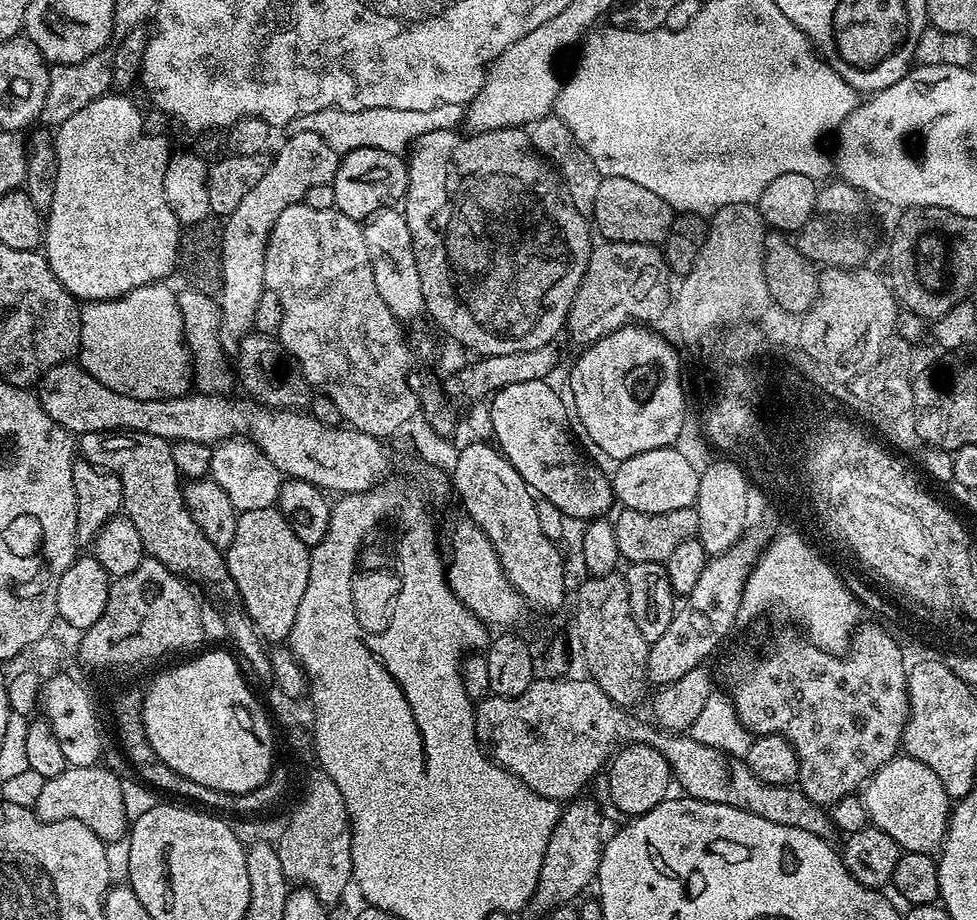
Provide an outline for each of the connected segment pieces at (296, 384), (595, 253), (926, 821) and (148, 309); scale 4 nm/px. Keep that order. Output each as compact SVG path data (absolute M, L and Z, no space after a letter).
M255 330L249 332L246 338L242 338L240 351L235 353L234 372L238 377L239 387L244 387L249 392L245 393L253 401L266 408L304 410L309 407L310 385L304 378L304 371L284 350L279 339L264 336Z
M601 241L591 252L583 280L572 297L568 311L566 334L577 348L585 348L600 341L606 334L637 322L652 324L668 308L671 295L665 294L672 275L663 251L646 243Z
M907 754L897 755L890 762L886 762L879 768L868 783L862 789L862 799L871 827L880 828L905 852L927 852L935 853L943 845L944 835L948 829L948 817L950 815L950 798L938 782L938 774L930 770L930 766L922 766L913 756Z
M164 282L147 284L138 290L130 290L124 296L119 296L116 300L93 300L85 303L80 309L80 350L78 353L80 367L85 368L94 378L98 378L98 382L110 386L110 390L114 390L118 394L126 394L130 398L138 398L139 400L164 400L167 396L185 395L193 387L192 362L184 340L183 320L177 304L177 293L175 291L171 292L167 288L168 286Z

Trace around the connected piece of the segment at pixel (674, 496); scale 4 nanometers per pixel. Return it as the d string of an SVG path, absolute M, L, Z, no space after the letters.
M669 446L659 448L658 450L646 450L634 454L630 458L619 461L615 465L616 473L611 473L612 494L617 501L621 500L621 505L630 510L638 510L646 514L662 514L670 510L682 510L695 505L698 498L698 482L700 481L700 472L695 468L682 453L679 452L679 447Z

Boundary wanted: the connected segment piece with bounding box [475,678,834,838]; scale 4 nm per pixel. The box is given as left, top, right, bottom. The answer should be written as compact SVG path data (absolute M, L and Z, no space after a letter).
M537 678L533 680L532 684L526 691L517 696L493 696L488 695L482 701L475 705L476 710L476 737L480 739L480 747L500 765L501 768L506 769L507 772L512 772L518 777L523 784L530 786L530 790L534 790L539 796L545 796L557 802L571 802L581 795L580 792L592 780L592 775L596 771L603 769L605 765L611 761L612 757L616 755L617 751L629 744L645 744L654 750L658 750L658 754L662 754L662 758L666 758L666 762L672 768L672 775L675 783L680 784L679 791L683 795L689 796L691 800L701 800L707 804L725 804L726 806L734 806L746 810L750 814L758 814L758 818L766 818L766 822L778 822L778 826L794 826L798 830L806 830L806 834L814 834L815 836L823 836L825 838L831 837L831 832L834 832L834 825L832 817L821 805L810 802L810 798L806 798L806 794L799 786L792 784L767 784L762 782L762 778L758 778L750 771L747 763L741 757L731 756L722 750L714 750L714 746L702 746L690 734L673 734L665 732L663 728L657 726L655 723L649 722L647 724L644 720L639 720L636 716L631 716L633 713L629 709L621 708L620 705L614 703L610 698L606 698L604 691L596 685L595 680L591 678L583 678L584 680L568 680L569 678Z

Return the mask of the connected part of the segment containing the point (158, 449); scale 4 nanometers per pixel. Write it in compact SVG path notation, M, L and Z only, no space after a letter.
M85 432L79 437L78 452L97 468L115 472L122 482L123 511L128 520L134 522L134 530L138 530L138 538L142 538L145 553L151 559L162 562L162 566L166 566L177 576L205 584L224 603L224 624L236 643L235 651L242 660L244 655L243 663L248 663L258 675L271 677L269 651L265 641L256 633L256 626L248 617L248 612L240 603L240 592L228 569L225 553L214 546L214 542L210 542L206 534L202 534L198 522L184 501L182 477L174 466L172 444L154 434L141 432Z

